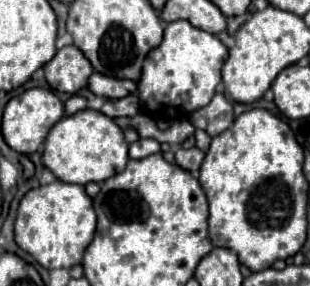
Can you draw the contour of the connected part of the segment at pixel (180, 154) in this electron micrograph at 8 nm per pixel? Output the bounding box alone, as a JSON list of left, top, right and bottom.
[175,147,205,175]

